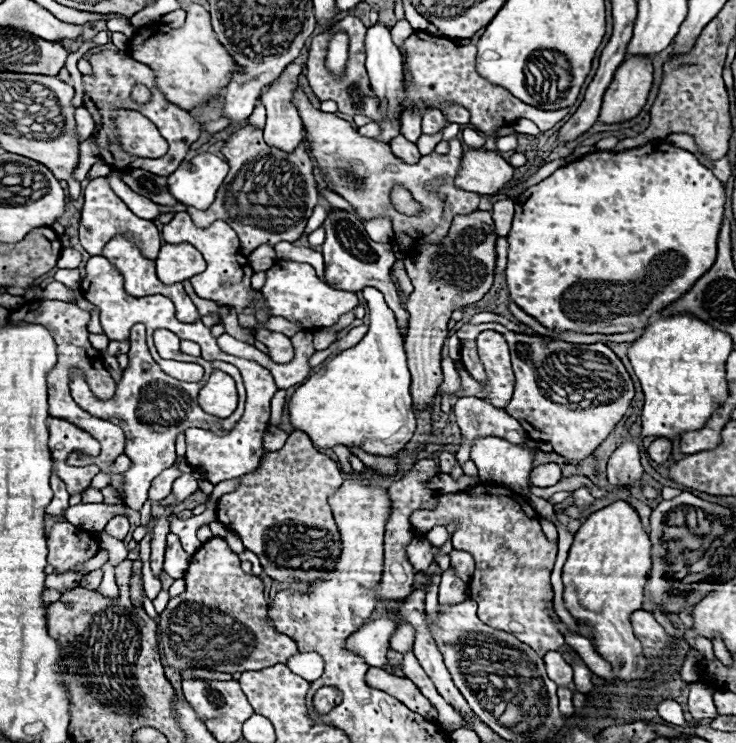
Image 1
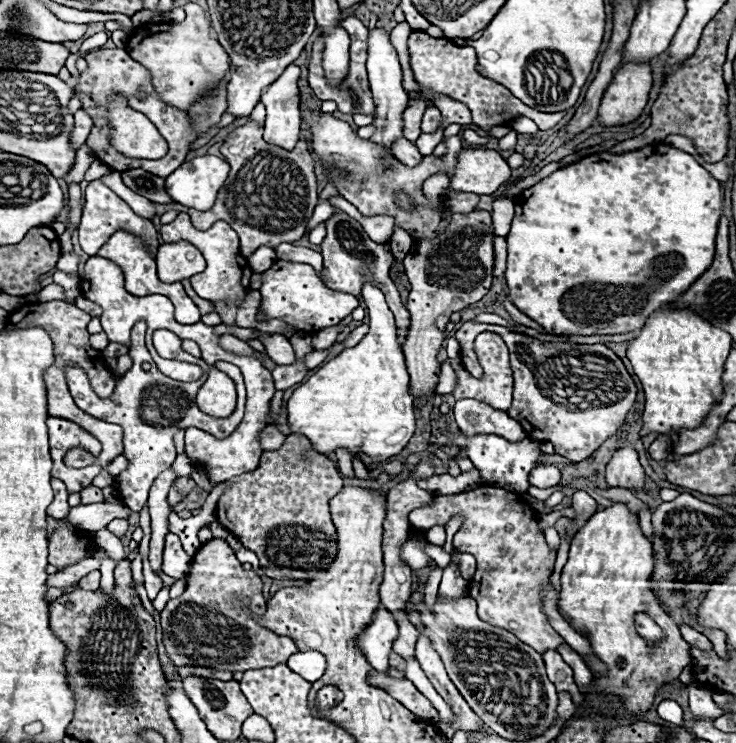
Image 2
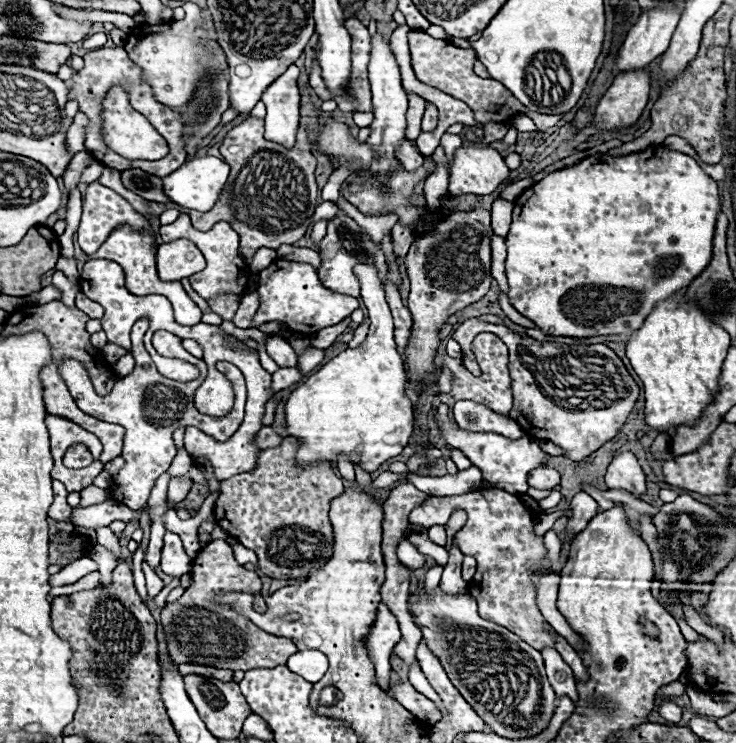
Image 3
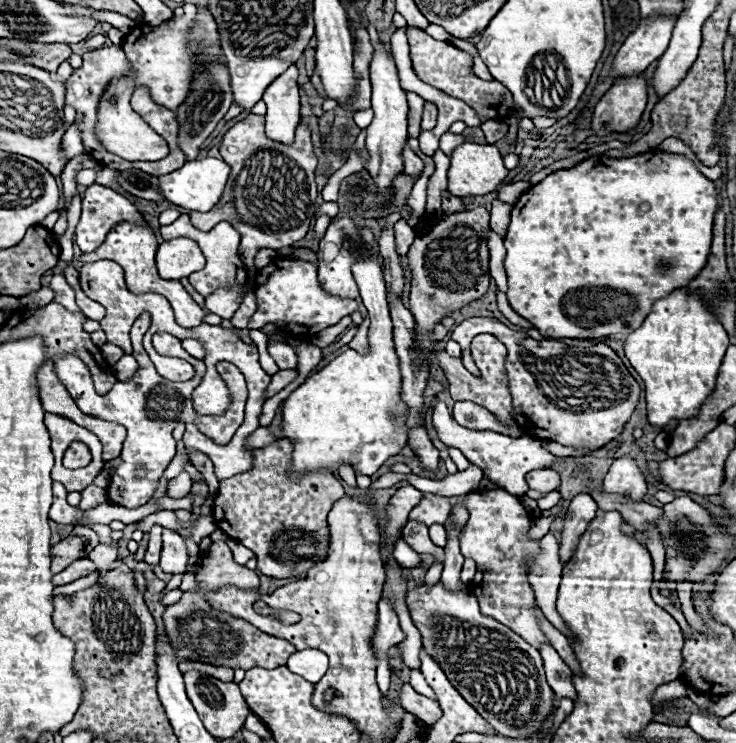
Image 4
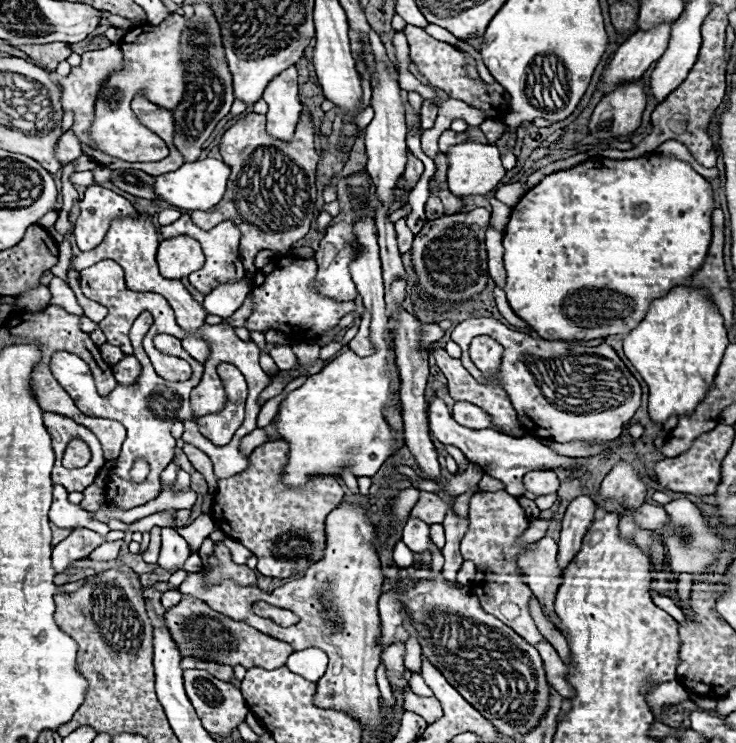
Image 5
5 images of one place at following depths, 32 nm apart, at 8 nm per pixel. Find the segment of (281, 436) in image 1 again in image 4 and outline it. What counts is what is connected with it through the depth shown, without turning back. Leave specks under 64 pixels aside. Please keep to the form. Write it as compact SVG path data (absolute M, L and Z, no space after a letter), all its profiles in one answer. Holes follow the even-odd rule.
M258 428L250 438L248 438L248 446L250 448L262 448L262 446L270 446L274 444L278 438L268 430L268 428Z

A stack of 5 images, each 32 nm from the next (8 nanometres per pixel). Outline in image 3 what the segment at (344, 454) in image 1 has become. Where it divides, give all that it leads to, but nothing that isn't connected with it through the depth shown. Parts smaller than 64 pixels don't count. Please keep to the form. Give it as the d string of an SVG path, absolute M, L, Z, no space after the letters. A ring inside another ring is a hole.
M344 454L338 456L338 472L340 472L340 476L342 476L344 480L354 482L354 464L352 464Z

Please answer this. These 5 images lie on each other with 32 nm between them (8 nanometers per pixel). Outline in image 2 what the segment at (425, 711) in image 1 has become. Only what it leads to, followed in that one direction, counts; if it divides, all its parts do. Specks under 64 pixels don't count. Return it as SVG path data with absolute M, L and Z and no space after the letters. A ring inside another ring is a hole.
M372 670L368 682L372 686L378 686L378 688L386 690L392 698L396 698L398 702L402 702L410 712L418 714L426 722L432 722L432 724L438 722L436 708L430 704L430 700L426 696L422 696L416 690L416 686L410 680L406 680L406 678L392 678L390 674L380 674L380 672Z

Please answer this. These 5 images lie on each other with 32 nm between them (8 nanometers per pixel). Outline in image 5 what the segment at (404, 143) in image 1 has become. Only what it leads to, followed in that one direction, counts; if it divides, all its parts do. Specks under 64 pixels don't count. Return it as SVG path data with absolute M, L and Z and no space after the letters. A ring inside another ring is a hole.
M408 150L406 152L406 158L408 158L408 162L406 162L406 170L404 170L404 178L406 178L406 182L410 184L410 188L418 182L418 178L422 176L422 172L424 172L424 164Z

